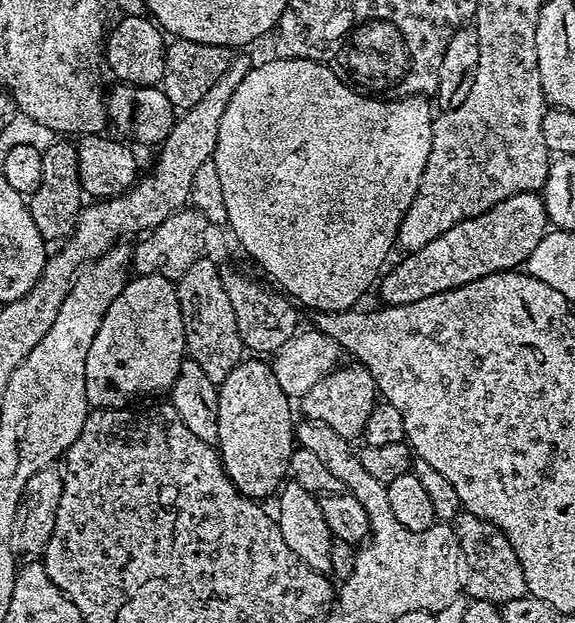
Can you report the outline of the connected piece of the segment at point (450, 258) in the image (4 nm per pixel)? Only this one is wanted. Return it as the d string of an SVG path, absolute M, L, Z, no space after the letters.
M539 193L510 196L486 212L454 224L450 232L438 236L438 240L430 240L426 248L405 253L404 259L379 279L379 301L386 306L414 304L414 300L426 300L426 296L470 284L482 276L523 267L530 252L538 248L538 240L542 240L549 230L548 213Z

